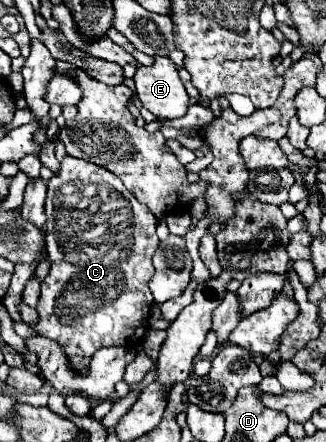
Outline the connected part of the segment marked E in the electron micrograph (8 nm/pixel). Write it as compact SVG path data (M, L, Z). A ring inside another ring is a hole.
M157 56L153 66L139 66L135 88L143 106L159 120L181 118L189 108L189 94L177 74L171 58Z

